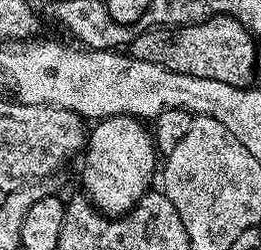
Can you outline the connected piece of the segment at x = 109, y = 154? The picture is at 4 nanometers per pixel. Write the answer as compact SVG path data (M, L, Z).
M105 116L95 125L96 128L87 133L86 147L83 149L84 156L84 188L89 200L95 208L100 209L105 216L122 216L130 211L138 201L153 187L152 175L157 175L158 151L153 140L153 133L144 129L145 121L135 116Z

